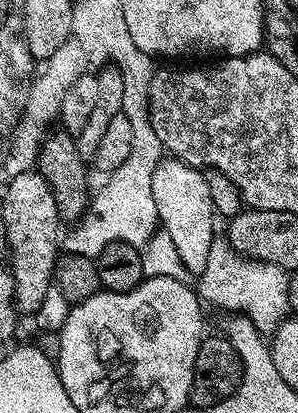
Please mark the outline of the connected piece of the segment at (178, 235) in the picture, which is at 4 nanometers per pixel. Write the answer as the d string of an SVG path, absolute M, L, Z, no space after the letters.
M163 157L152 172L152 200L156 200L156 212L161 229L166 230L171 236L187 273L200 276L215 237L216 211L210 195L209 177L201 169L192 167L179 158Z

